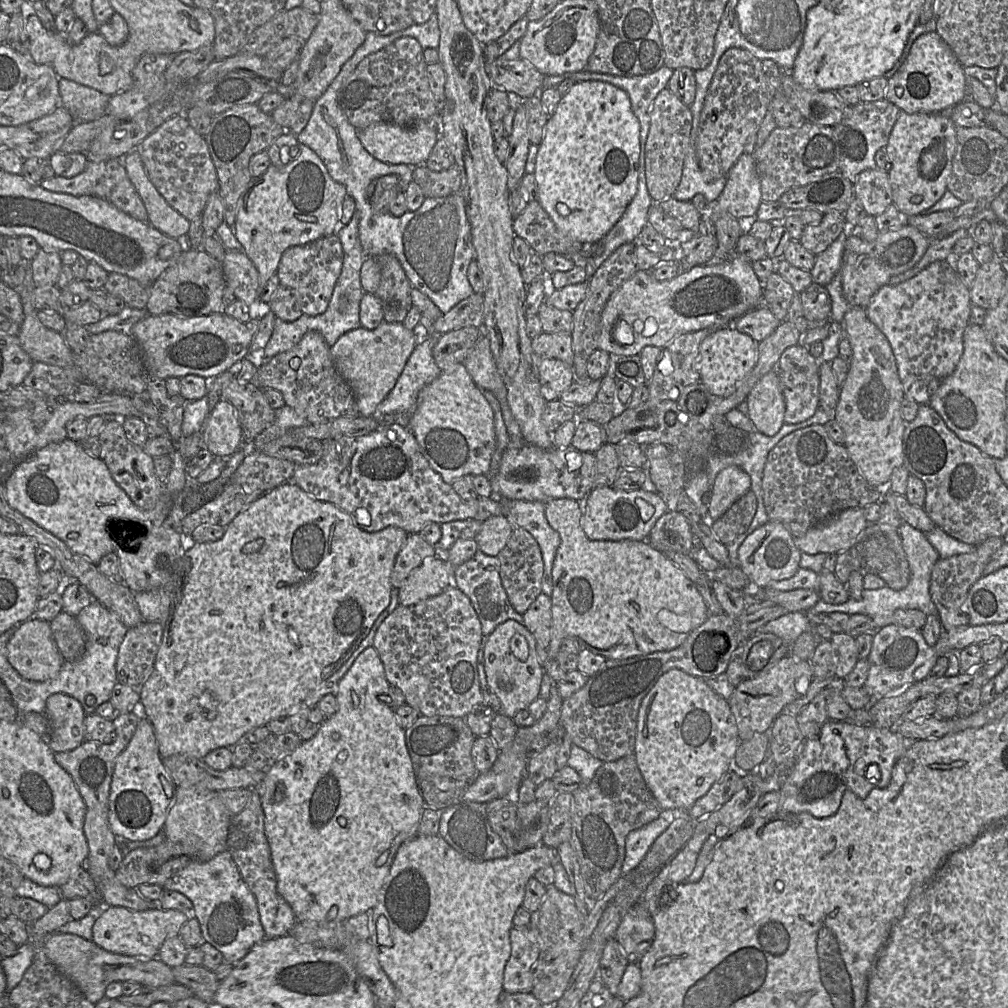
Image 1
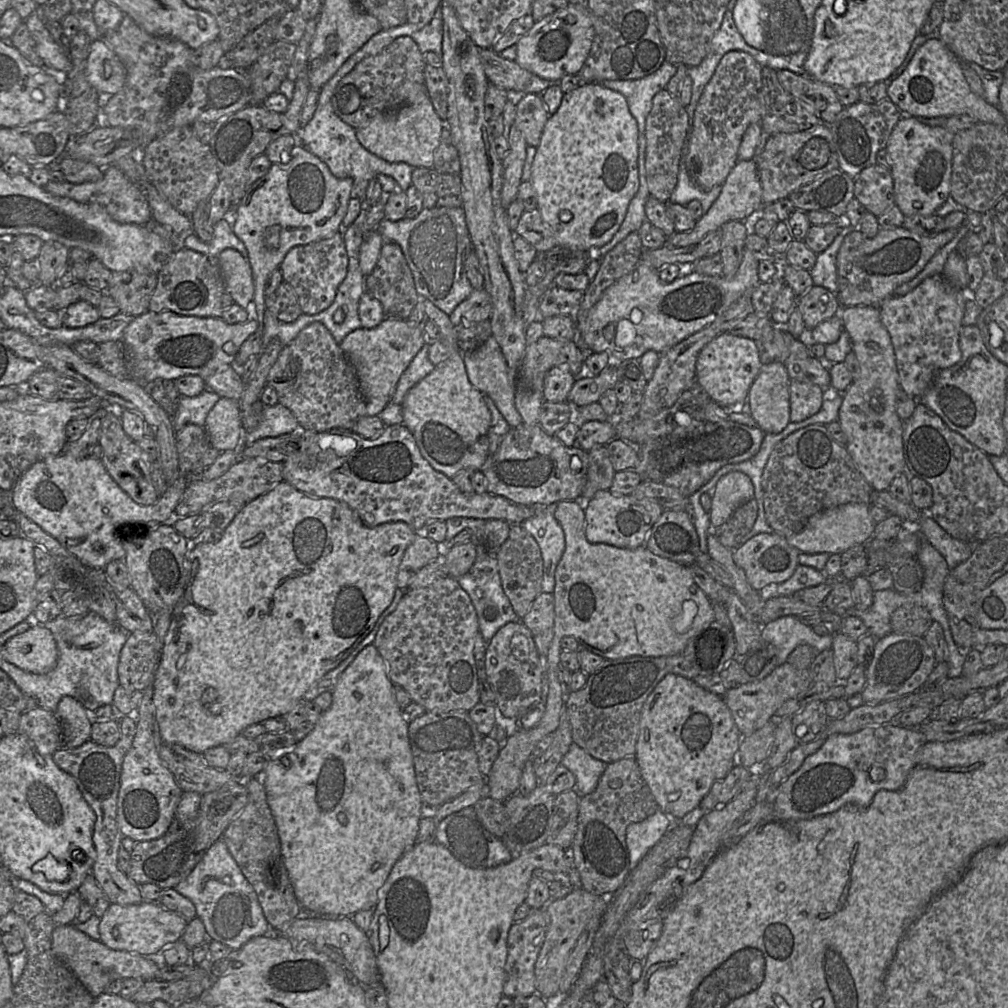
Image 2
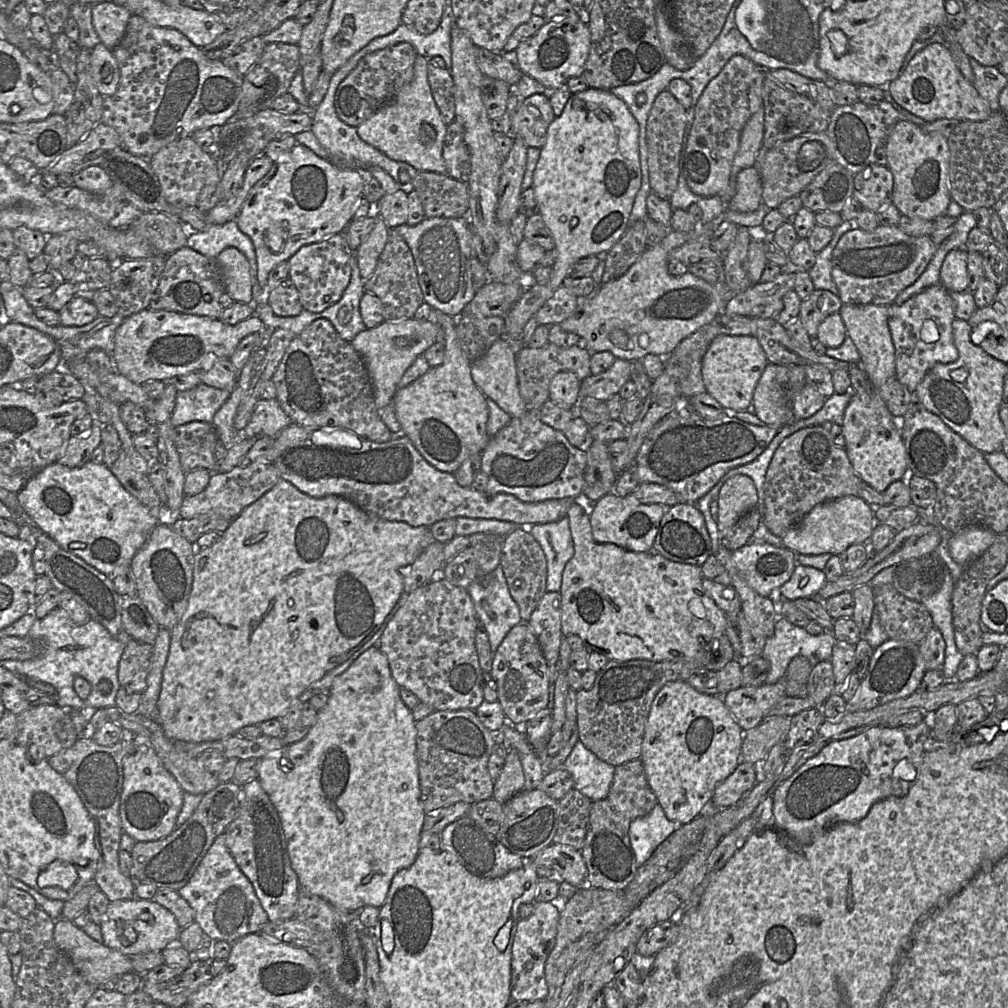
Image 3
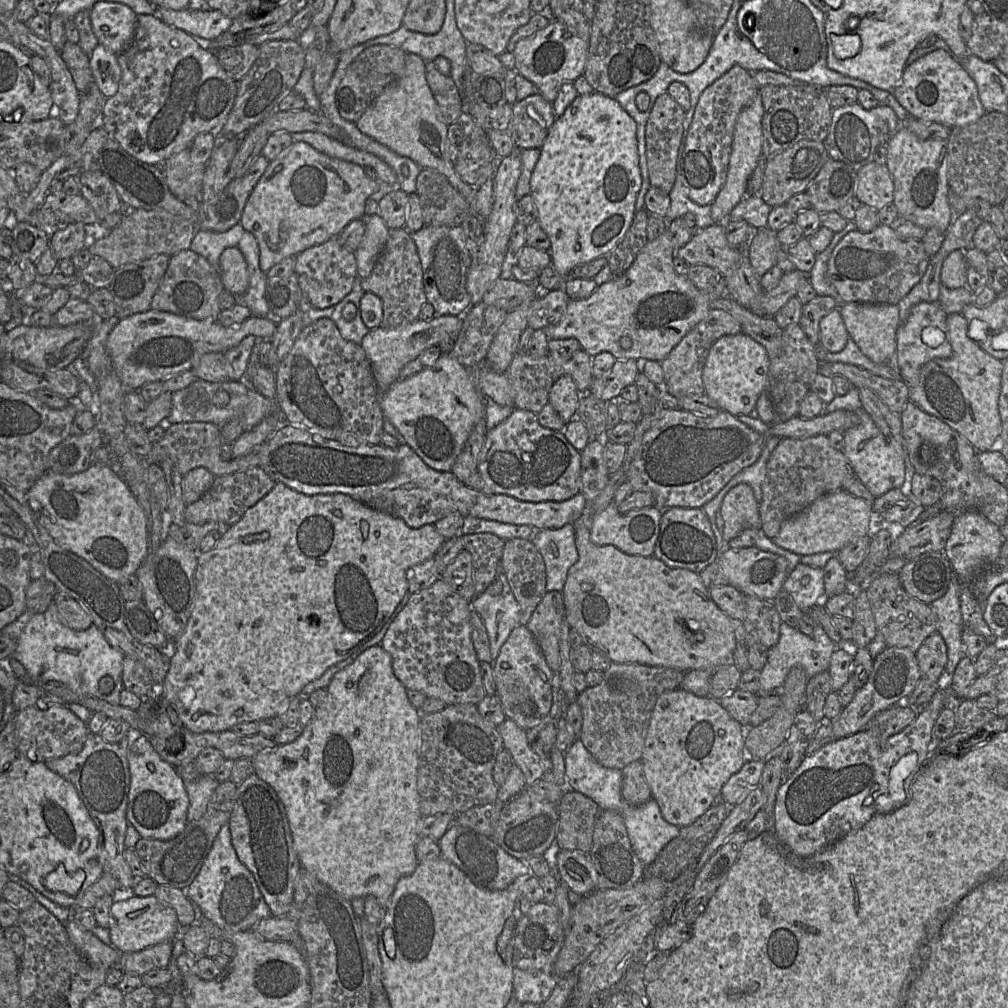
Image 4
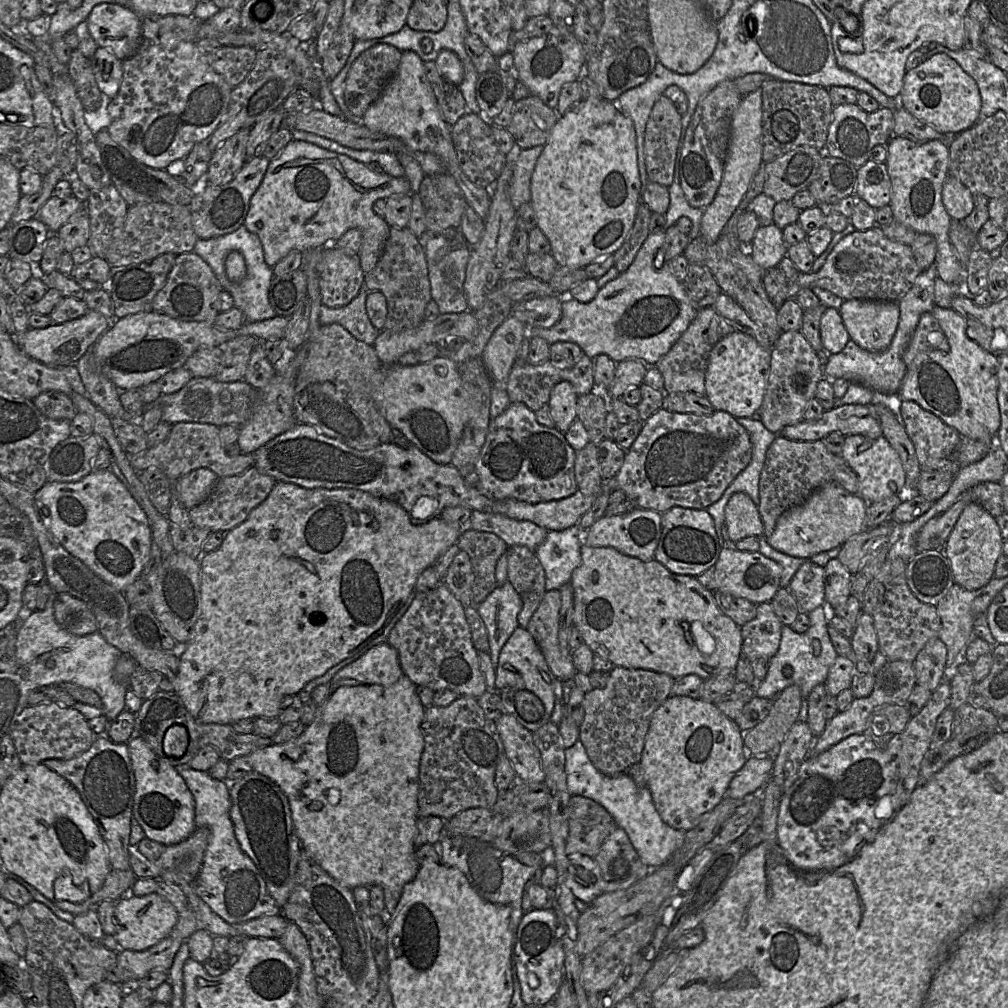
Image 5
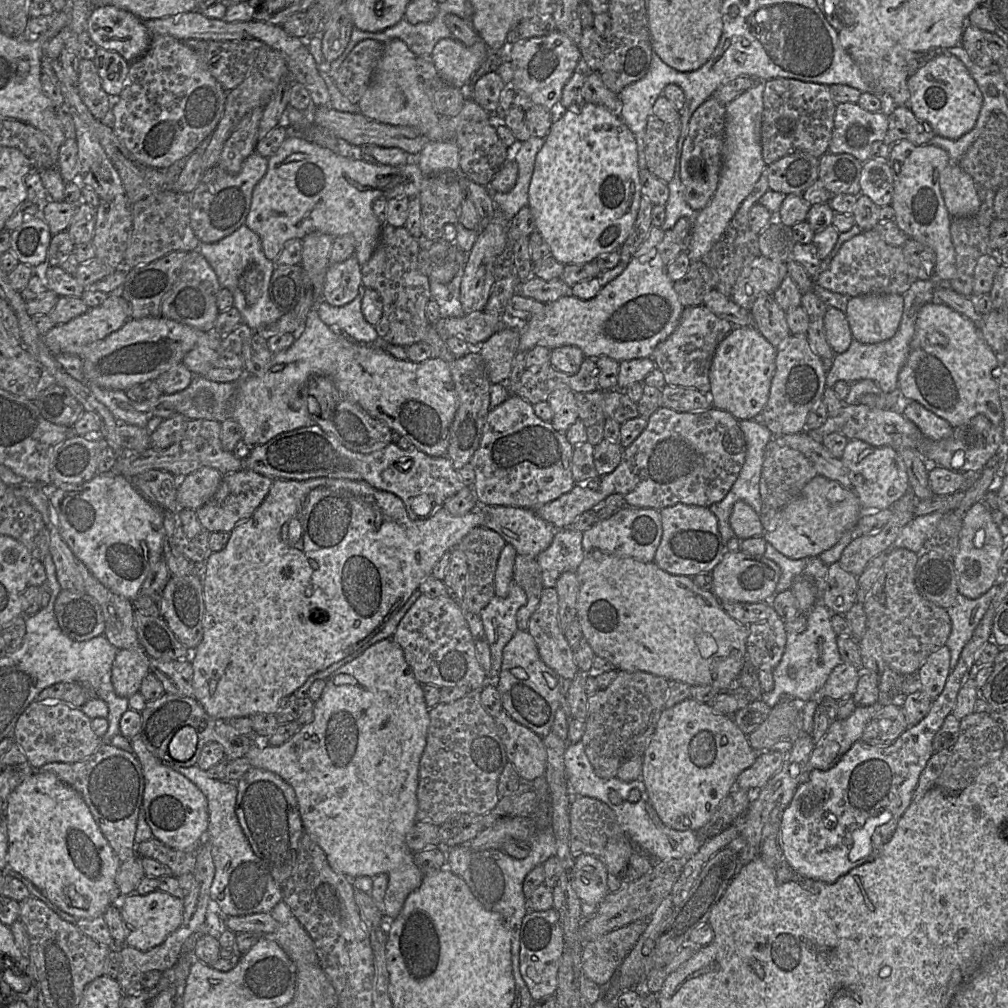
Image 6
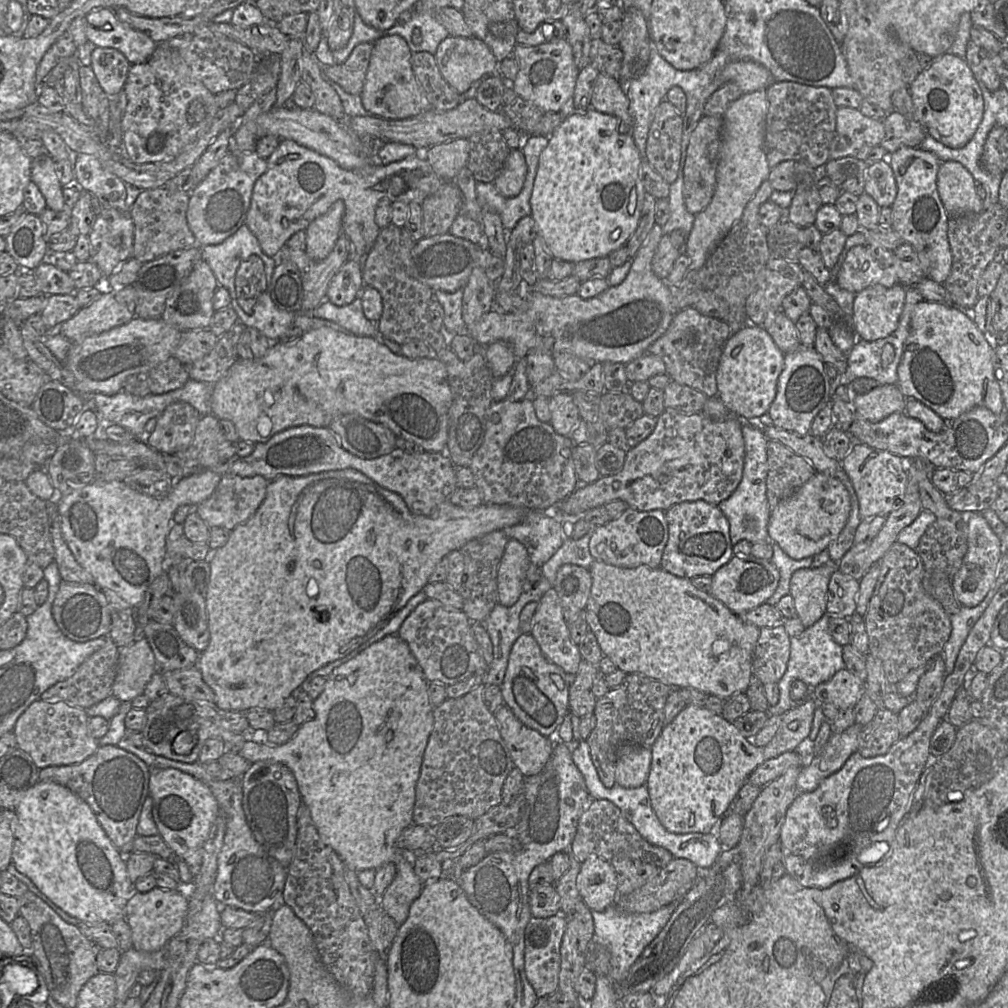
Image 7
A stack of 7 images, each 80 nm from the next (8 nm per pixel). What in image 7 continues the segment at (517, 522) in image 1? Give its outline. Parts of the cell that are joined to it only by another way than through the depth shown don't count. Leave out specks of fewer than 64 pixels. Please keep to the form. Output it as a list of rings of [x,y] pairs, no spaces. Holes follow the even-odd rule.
[[[593,531],[580,539],[567,537],[558,551],[541,566],[541,572],[551,585],[554,586],[557,572],[564,564],[574,564],[589,569],[594,558],[589,551],[589,542]]]

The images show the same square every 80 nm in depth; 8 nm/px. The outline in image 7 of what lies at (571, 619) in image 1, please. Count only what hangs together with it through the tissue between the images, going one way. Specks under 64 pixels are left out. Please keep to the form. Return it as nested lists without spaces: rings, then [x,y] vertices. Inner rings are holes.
[[[594,560],[589,567],[589,572],[592,578],[592,586],[585,607],[588,631],[591,631],[595,635],[602,653],[605,657],[611,659],[618,670],[626,674],[643,674],[660,681],[672,689],[694,688],[724,700],[733,694],[746,692],[752,676],[753,652],[759,637],[760,628],[744,621],[710,593],[696,588],[690,579],[673,575],[661,567],[651,568],[641,565],[636,568],[622,568]]]

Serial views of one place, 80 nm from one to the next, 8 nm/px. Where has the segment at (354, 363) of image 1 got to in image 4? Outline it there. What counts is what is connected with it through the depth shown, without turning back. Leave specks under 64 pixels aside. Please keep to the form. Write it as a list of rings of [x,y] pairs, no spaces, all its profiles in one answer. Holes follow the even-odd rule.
[[[435,314],[430,320],[417,319],[395,328],[383,328],[379,326],[369,330],[363,337],[360,345],[370,361],[379,392],[385,392],[394,382],[399,380],[401,369],[408,362],[418,358],[424,350],[438,345],[440,341],[446,338],[457,337],[462,323],[462,316]]]

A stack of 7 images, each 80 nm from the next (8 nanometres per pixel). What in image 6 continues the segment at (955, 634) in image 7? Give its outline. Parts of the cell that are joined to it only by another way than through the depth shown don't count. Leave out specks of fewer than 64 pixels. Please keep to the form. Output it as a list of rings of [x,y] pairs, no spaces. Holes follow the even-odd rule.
[[[993,585],[976,599],[968,599],[959,593],[954,603],[946,609],[951,620],[951,632],[945,643],[950,653],[950,672],[955,668],[962,649],[971,639],[992,600],[1000,591],[1000,586]]]

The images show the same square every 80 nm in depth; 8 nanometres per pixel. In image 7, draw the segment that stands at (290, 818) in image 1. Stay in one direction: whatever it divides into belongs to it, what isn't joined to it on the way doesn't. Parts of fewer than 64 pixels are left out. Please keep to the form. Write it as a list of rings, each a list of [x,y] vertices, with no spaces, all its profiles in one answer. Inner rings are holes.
[[[398,634],[387,635],[380,641],[359,653],[353,659],[336,667],[328,676],[321,694],[313,701],[312,710],[314,718],[299,726],[296,734],[283,745],[261,744],[256,741],[246,740],[238,754],[251,764],[259,761],[273,761],[284,764],[293,773],[302,802],[309,808],[312,821],[319,833],[321,840],[330,846],[341,858],[345,868],[356,872],[366,869],[378,869],[386,863],[396,866],[396,875],[392,883],[381,896],[381,905],[386,914],[394,919],[400,926],[409,915],[412,903],[420,896],[424,887],[423,881],[416,874],[411,864],[408,850],[397,846],[397,840],[404,829],[413,824],[414,805],[416,800],[416,786],[421,772],[423,756],[434,726],[433,710],[428,696],[428,681],[421,667],[410,651],[408,644]]]

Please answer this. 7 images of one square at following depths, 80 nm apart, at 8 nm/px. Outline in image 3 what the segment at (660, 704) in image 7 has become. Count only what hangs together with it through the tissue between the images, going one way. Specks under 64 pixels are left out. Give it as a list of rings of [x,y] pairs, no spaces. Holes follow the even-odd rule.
[[[726,635],[708,641],[692,660],[653,662],[609,660],[597,673],[589,690],[576,692],[579,740],[600,760],[616,767],[640,759],[645,725],[651,704],[659,690],[668,682],[686,681],[691,675],[704,671],[719,671],[735,659]]]

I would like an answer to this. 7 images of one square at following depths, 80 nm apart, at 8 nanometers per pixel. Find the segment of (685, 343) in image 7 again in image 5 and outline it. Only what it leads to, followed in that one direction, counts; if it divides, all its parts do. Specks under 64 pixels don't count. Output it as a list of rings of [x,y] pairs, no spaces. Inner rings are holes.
[[[713,307],[699,308],[685,332],[654,365],[663,376],[664,394],[690,391],[705,395],[705,373],[711,350],[717,342],[734,331],[734,327]]]

